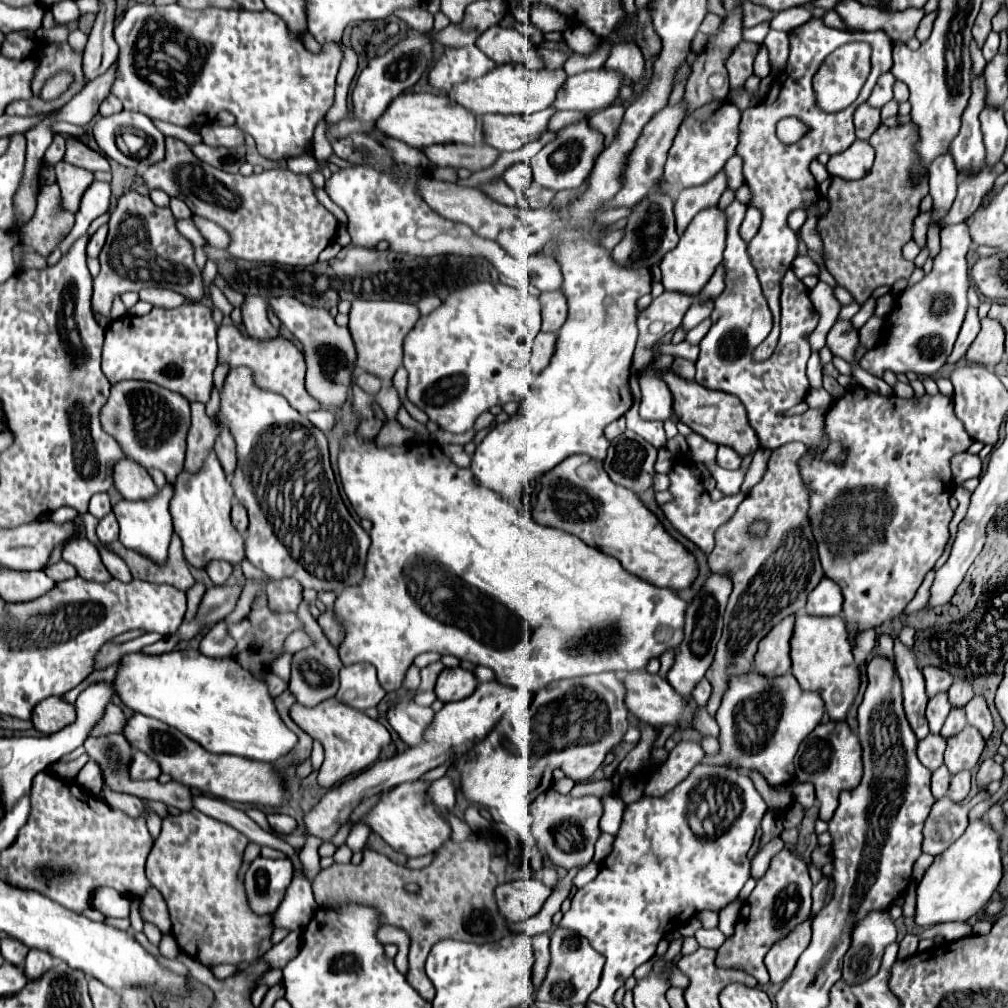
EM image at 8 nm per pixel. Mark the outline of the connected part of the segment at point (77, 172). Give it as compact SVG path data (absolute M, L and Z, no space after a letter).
M65 160L55 164L55 174L57 174L59 190L61 190L61 208L71 214L77 214L81 196L87 190L87 186L93 182L93 174Z

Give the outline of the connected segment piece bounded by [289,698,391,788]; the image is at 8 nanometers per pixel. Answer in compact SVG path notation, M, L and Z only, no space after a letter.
M329 698L313 708L307 708L307 706L301 706L299 702L295 702L289 710L289 716L303 732L307 732L313 740L321 742L321 746L323 746L325 760L319 770L319 784L323 788L333 788L333 786L337 786L337 782L345 780L347 776L369 768L373 762L377 762L381 748L391 742L389 730L379 720L369 718L361 710L345 706L337 698Z

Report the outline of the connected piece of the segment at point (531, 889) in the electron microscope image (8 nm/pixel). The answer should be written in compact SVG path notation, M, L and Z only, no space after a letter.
M515 880L495 888L495 902L507 922L523 922L541 910L549 894L551 888L537 880Z

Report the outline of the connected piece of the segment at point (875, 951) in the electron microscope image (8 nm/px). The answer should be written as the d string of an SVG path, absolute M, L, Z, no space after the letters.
M871 912L859 928L855 928L851 950L843 960L843 982L861 984L875 976L881 966L881 956L887 944L895 942L897 930L889 912Z

